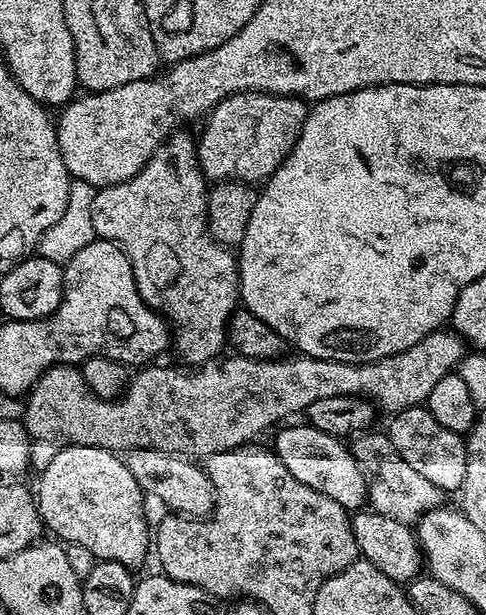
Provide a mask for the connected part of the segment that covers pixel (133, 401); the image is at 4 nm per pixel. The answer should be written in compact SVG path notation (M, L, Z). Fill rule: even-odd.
M442 329L433 331L427 337L423 337L423 341L419 341L415 345L411 345L411 349L403 349L403 353L395 353L391 357L383 357L379 361L371 361L370 363L340 363L339 361L331 361L330 359L316 359L310 355L294 354L294 359L290 357L274 357L271 359L248 359L239 354L234 354L233 359L218 358L216 361L210 361L192 369L186 369L184 366L177 367L153 367L157 365L145 365L140 368L141 371L137 376L128 380L124 391L115 399L100 399L92 389L87 385L87 381L81 376L80 370L73 365L58 365L51 367L49 370L39 377L39 381L28 392L25 403L25 415L23 414L23 422L25 425L25 434L29 436L31 442L29 445L29 467L34 472L40 473L44 467L51 465L51 457L55 457L55 453L59 453L65 447L106 447L108 451L114 453L124 453L126 451L168 451L182 457L208 457L215 453L223 453L227 449L235 449L236 447L244 447L256 435L264 433L268 427L276 428L288 415L297 415L308 412L311 401L323 401L323 397L339 397L340 395L360 395L362 399L369 400L370 403L381 407L388 413L396 413L407 409L408 407L420 407L428 400L431 389L435 389L435 381L443 381L443 377L454 374L457 367L461 364L462 359L467 354L467 344L456 331L452 329Z

